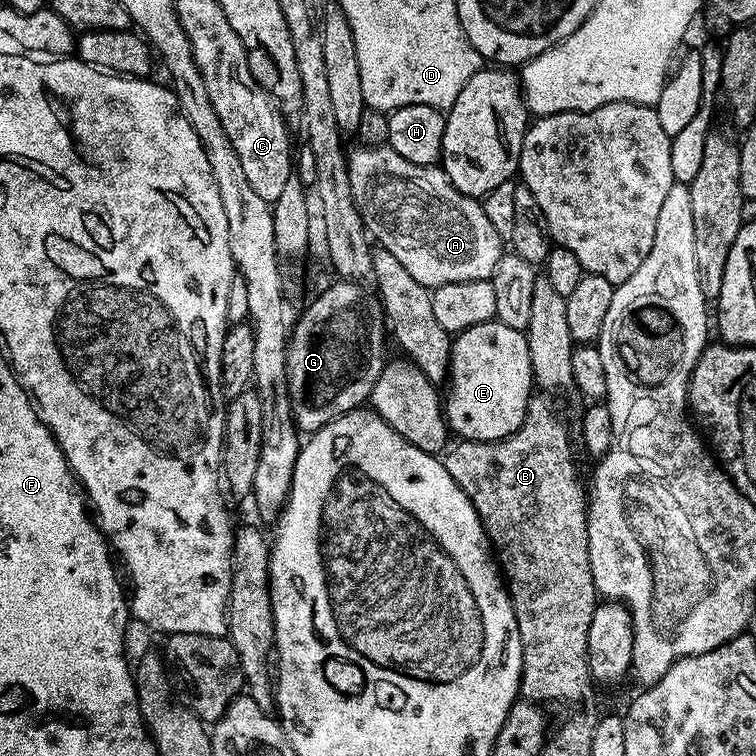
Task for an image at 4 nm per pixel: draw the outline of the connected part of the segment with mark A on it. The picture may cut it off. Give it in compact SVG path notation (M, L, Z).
M356 146L347 153L350 187L367 234L379 247L390 250L407 272L429 290L450 282L491 280L502 255L502 241L488 224L477 197L462 194L450 182L443 167L415 164L393 148Z

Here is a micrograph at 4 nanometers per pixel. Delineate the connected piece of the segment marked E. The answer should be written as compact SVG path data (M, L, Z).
M487 320L484 324L470 326L465 332L459 333L452 342L452 367L450 369L450 385L452 393L446 396L446 415L449 429L453 433L457 432L460 440L498 440L508 436L512 432L517 432L524 421L524 412L528 408L528 402L534 395L534 377L532 374L532 363L530 362L530 350L528 349L528 337L519 328L511 328L500 323L499 320Z

